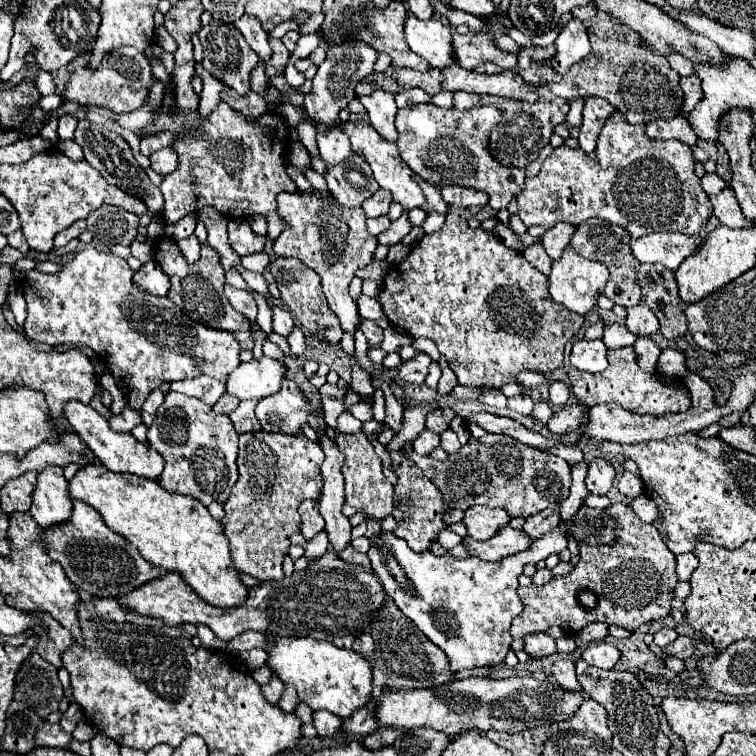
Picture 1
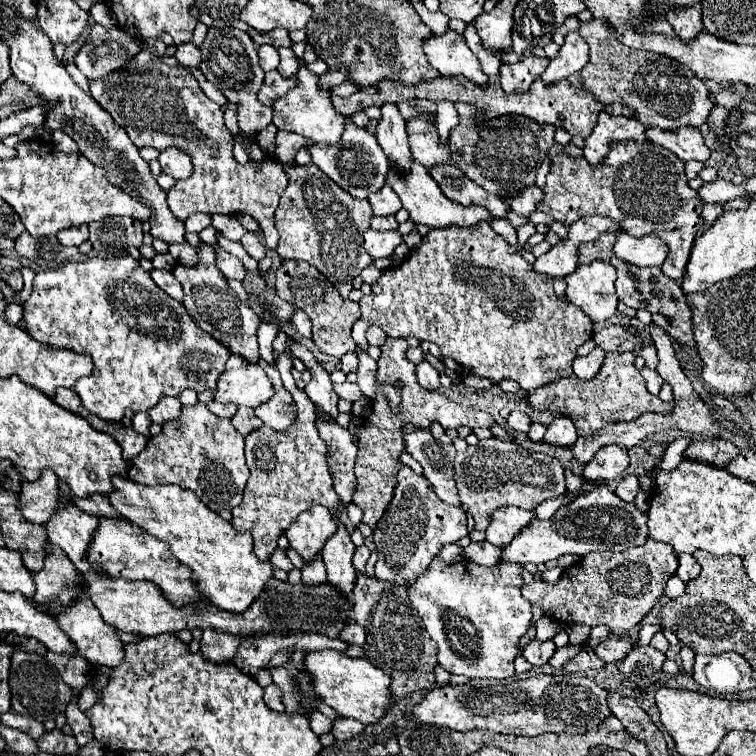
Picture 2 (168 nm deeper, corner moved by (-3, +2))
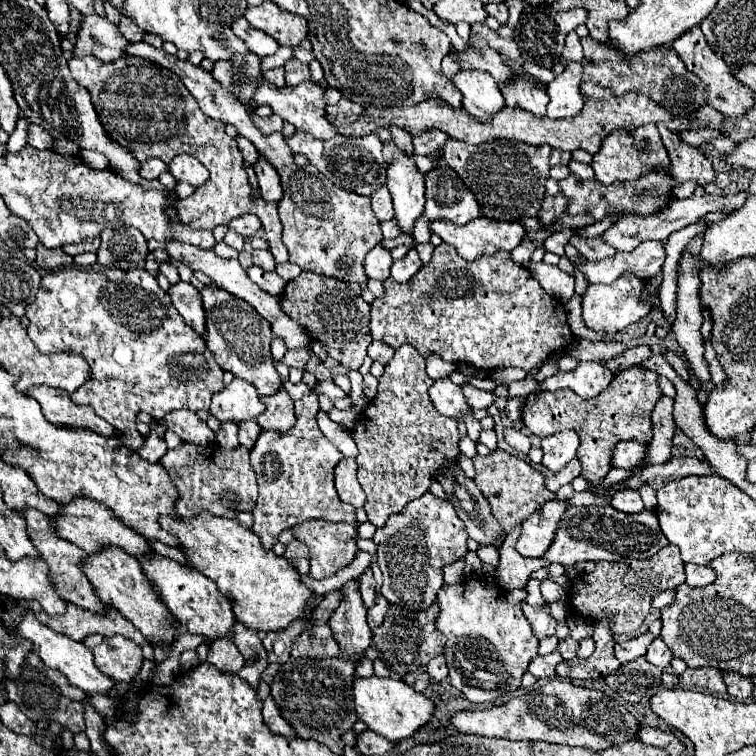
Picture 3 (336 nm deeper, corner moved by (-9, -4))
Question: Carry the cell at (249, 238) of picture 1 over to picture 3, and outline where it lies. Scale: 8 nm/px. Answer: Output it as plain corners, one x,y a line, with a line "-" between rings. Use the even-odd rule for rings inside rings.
253,250
253,264
263,270
275,270
275,260
269,250

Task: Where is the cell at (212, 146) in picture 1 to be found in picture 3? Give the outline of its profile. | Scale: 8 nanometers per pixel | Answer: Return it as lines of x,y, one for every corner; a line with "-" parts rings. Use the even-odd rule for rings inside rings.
73,54
73,58
69,60
69,68
71,68
75,82
89,90
91,102
93,102
97,116
99,116
99,122
103,124
109,138
113,142
117,142
119,146
127,148
139,162
145,162
145,158
151,158
151,156
161,158
163,162
171,162
173,156
187,152
191,156
197,156
199,162
203,166
207,166
207,170
211,172
211,178
207,180
207,184
195,188
195,192
189,198
181,198
177,202
177,214
179,214
181,222
189,222
189,226
197,226
201,230
213,230
219,224
227,226
233,218
237,218
241,214
255,214
255,216
259,216
259,220
263,224
263,230
265,230
269,246
271,246
269,250
275,256
275,262
277,264
287,262
289,256
287,256
287,250
281,242
283,226
281,226
281,220
277,214
277,202
267,204
267,202
261,202
261,198
251,200
251,196
249,196
251,184
245,176
243,160
239,162
239,148
237,148
235,140
225,134
225,122
213,120
207,114
203,114
197,100
189,94
185,84
175,74
171,74
169,70
165,70
149,60
133,58
133,56
123,56
111,64
105,64
95,56
81,56
79,58

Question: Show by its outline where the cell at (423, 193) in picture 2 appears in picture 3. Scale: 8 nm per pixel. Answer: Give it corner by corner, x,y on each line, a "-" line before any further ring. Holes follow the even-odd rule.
475,218
465,226
453,226
453,222
431,222
431,232
439,234
443,242
455,246
465,260
491,256
499,250
511,252
527,234
521,222
489,222
489,218

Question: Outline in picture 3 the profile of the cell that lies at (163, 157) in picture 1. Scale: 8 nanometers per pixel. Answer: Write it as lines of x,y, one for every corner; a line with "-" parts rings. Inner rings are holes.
189,154
175,156
173,162
169,164
169,172
179,182
187,182
187,184
191,184
195,188
209,180
209,170
195,156
189,156

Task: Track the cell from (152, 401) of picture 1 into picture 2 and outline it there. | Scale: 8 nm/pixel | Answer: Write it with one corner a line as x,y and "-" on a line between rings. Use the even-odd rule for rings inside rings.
161,396
161,400
149,410
151,422
163,424
163,422
167,422
167,420
175,420
175,418
179,416
179,408
181,408
181,402
179,402
177,398

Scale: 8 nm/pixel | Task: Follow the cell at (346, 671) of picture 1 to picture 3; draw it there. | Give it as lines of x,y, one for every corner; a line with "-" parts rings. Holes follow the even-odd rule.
355,678
353,682
355,694
355,710
361,722
369,726
369,730
385,736
391,742
401,742
413,736
421,726
429,724
435,716
435,704
421,692
415,692
409,684
393,678

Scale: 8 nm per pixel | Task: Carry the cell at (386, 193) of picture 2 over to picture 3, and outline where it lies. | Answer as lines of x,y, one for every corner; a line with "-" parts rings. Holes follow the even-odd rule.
387,186
377,188
371,194
371,200
373,200
373,212
381,222
383,220
393,220
393,200
391,200
391,194
389,194

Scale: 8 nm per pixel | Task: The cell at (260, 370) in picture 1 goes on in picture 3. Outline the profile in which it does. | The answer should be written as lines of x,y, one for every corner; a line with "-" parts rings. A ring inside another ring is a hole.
233,378
229,386
221,392
213,394
209,414
215,416
219,422
243,422
257,418
265,406
257,396
257,390
249,386
249,382
241,378

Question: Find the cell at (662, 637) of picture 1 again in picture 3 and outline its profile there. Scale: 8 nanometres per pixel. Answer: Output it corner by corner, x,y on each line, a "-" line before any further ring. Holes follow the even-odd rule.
655,638
655,640
651,642
645,658
647,658
647,662
653,664
653,666
667,668
669,662
671,662
671,658
673,658
673,654
669,654
669,648
665,646
665,642
661,642
659,638

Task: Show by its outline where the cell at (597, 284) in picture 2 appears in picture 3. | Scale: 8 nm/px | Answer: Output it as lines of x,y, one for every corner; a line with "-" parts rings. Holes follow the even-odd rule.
625,274
625,276
617,278
613,284
587,286
587,290
583,294
585,326
595,332
601,332
601,334
615,334
615,332
625,330
629,324
639,322
641,318
645,318
651,312
651,306
643,298
643,288
645,288
645,282
633,274

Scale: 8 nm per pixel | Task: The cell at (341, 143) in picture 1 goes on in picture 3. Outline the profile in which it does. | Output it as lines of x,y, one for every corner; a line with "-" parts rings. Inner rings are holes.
265,78
261,80
261,84
257,86
257,90
253,92
253,96
247,100
251,106
261,106
261,104
267,104
267,106
271,106
271,110
275,112
275,114
279,114
283,120
287,120
287,122
291,122
297,130
301,130
301,132
307,132
307,134
311,134
311,136
315,136
315,138
321,138
321,140
329,140
329,138
333,138
333,136
337,136
337,132
333,130
333,126
329,124
329,120
325,118
325,102
321,102
321,94
325,92
325,88
321,88
321,86
317,86
317,84
313,84
313,82
303,82
303,84
299,84
299,86
295,86
295,88
289,88
289,86
285,86
285,88
277,88
277,86
273,86
271,82
267,82

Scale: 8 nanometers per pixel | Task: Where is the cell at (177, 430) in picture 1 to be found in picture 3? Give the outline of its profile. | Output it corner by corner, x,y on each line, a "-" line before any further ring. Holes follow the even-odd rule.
183,444
175,450
169,450
161,458
161,466
169,472
173,484
179,490
179,516
183,520
191,520
199,512
209,512
213,516
237,518
239,512
253,512
257,504
257,480
247,454
249,450
241,450
241,446
233,450
221,450
215,444

